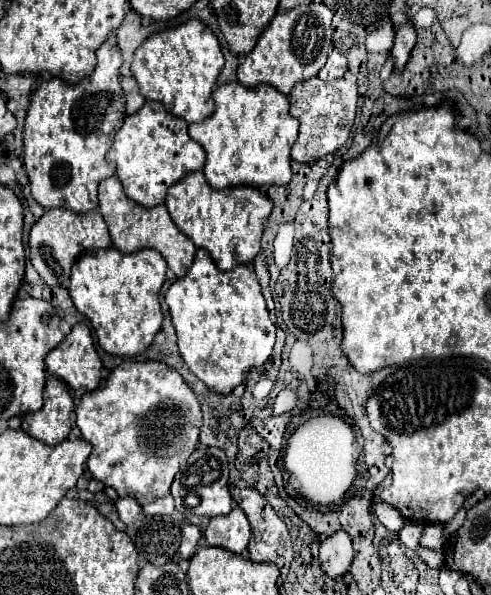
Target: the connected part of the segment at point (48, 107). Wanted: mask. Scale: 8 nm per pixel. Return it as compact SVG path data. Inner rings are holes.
M108 40L96 52L96 68L94 68L94 72L90 76L82 78L78 84L70 84L70 82L64 82L60 78L50 78L50 80L44 80L32 92L28 114L26 114L26 126L24 126L24 166L26 166L28 178L30 178L32 196L42 208L46 208L46 210L48 208L68 208L68 210L74 210L74 212L90 212L90 210L98 208L98 184L100 184L102 178L108 178L108 176L112 176L116 172L116 166L106 160L106 152L110 150L110 146L114 142L114 134L116 134L118 126L122 126L122 118L124 118L124 92L122 92L122 86L120 86L120 72L118 72L120 66L122 66L122 56L120 56L116 44L112 40Z

